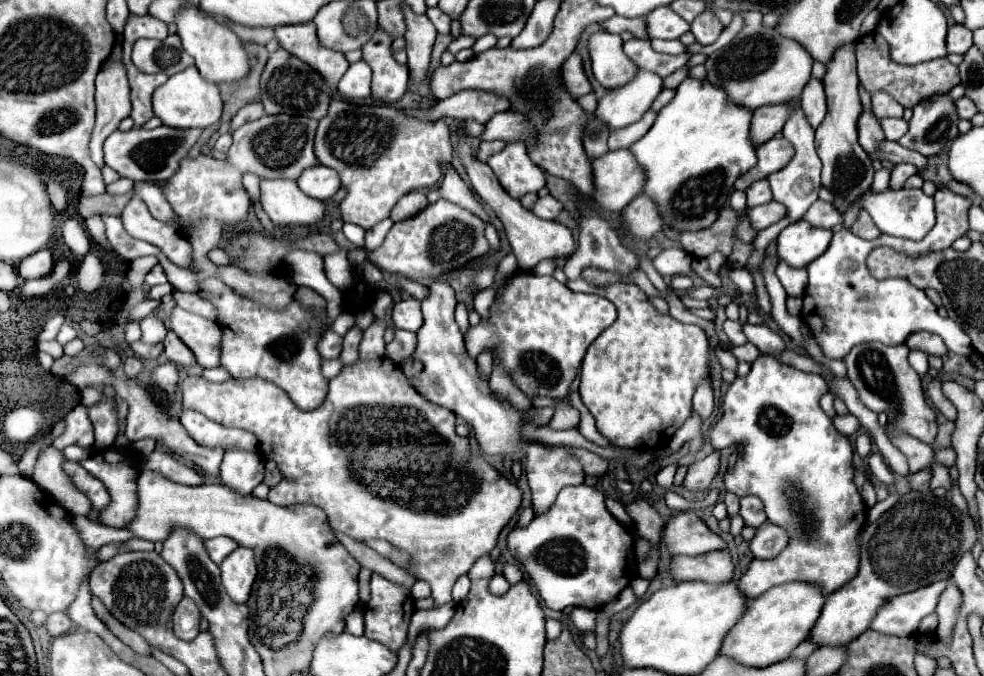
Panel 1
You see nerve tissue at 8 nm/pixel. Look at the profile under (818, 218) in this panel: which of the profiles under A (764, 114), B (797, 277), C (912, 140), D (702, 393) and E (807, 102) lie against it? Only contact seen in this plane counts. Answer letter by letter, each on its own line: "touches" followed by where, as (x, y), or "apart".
A: apart
B: apart
C: apart
D: apart
E: apart

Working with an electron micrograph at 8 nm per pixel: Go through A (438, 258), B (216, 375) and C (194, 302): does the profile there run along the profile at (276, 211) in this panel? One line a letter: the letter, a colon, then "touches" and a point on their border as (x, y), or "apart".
A: apart
B: apart
C: apart

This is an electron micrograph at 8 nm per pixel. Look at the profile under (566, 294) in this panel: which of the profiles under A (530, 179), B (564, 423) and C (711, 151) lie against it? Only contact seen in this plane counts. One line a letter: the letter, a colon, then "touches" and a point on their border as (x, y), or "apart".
A: apart
B: touches (548, 397)
C: apart

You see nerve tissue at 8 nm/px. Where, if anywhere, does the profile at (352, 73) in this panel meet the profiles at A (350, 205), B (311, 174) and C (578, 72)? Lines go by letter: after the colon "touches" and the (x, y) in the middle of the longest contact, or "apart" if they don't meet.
A: touches (348, 101)
B: apart
C: apart

